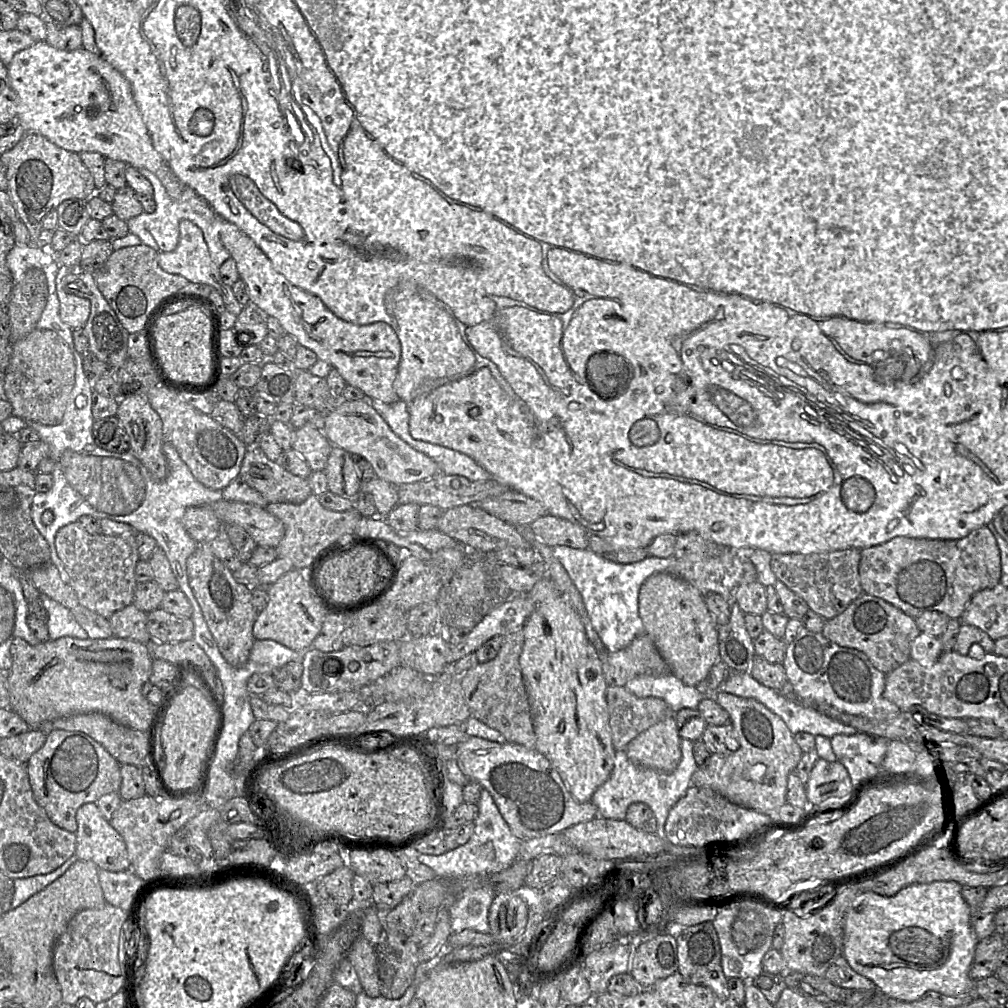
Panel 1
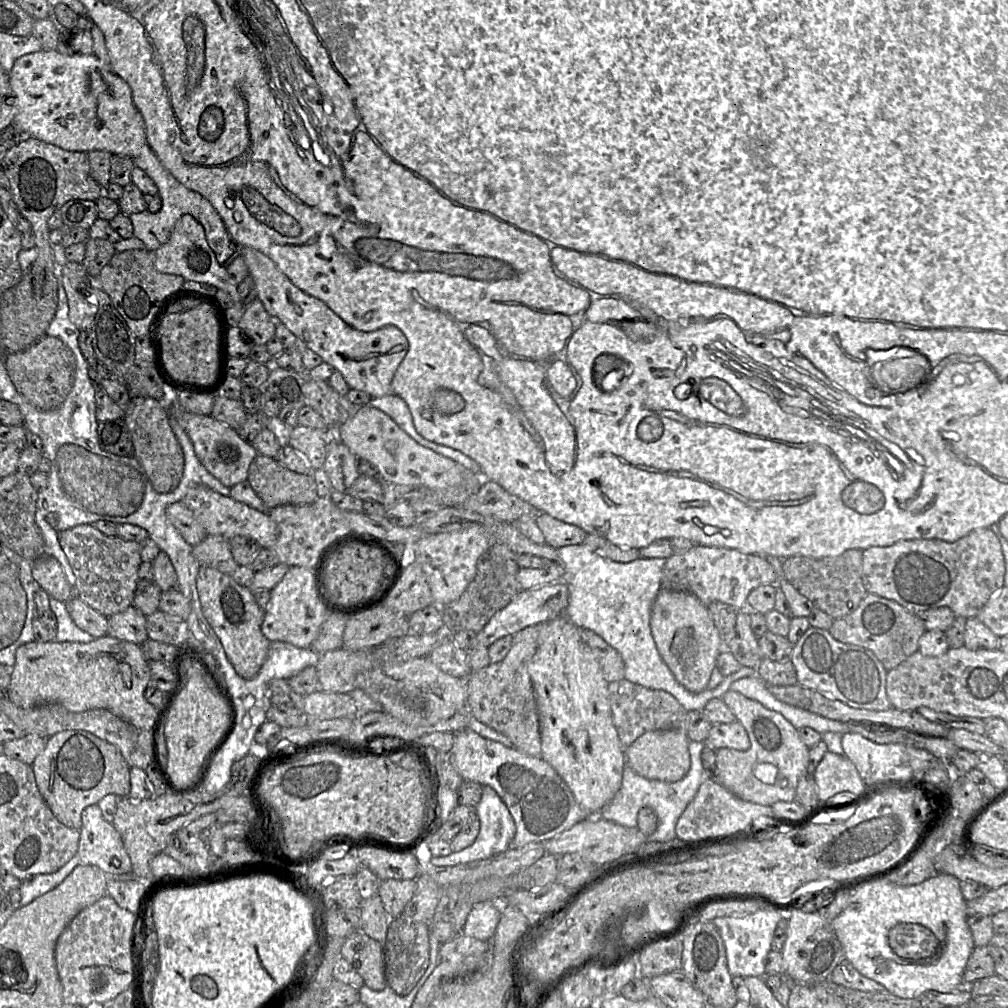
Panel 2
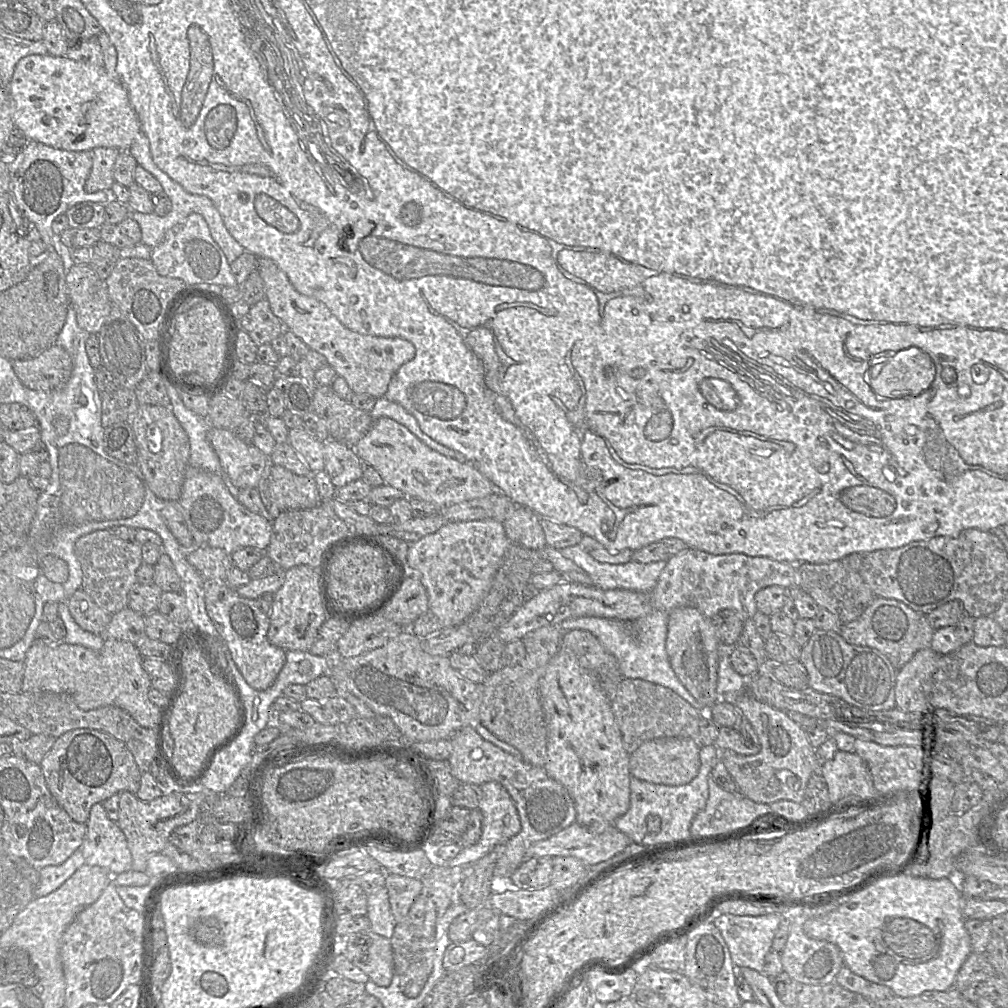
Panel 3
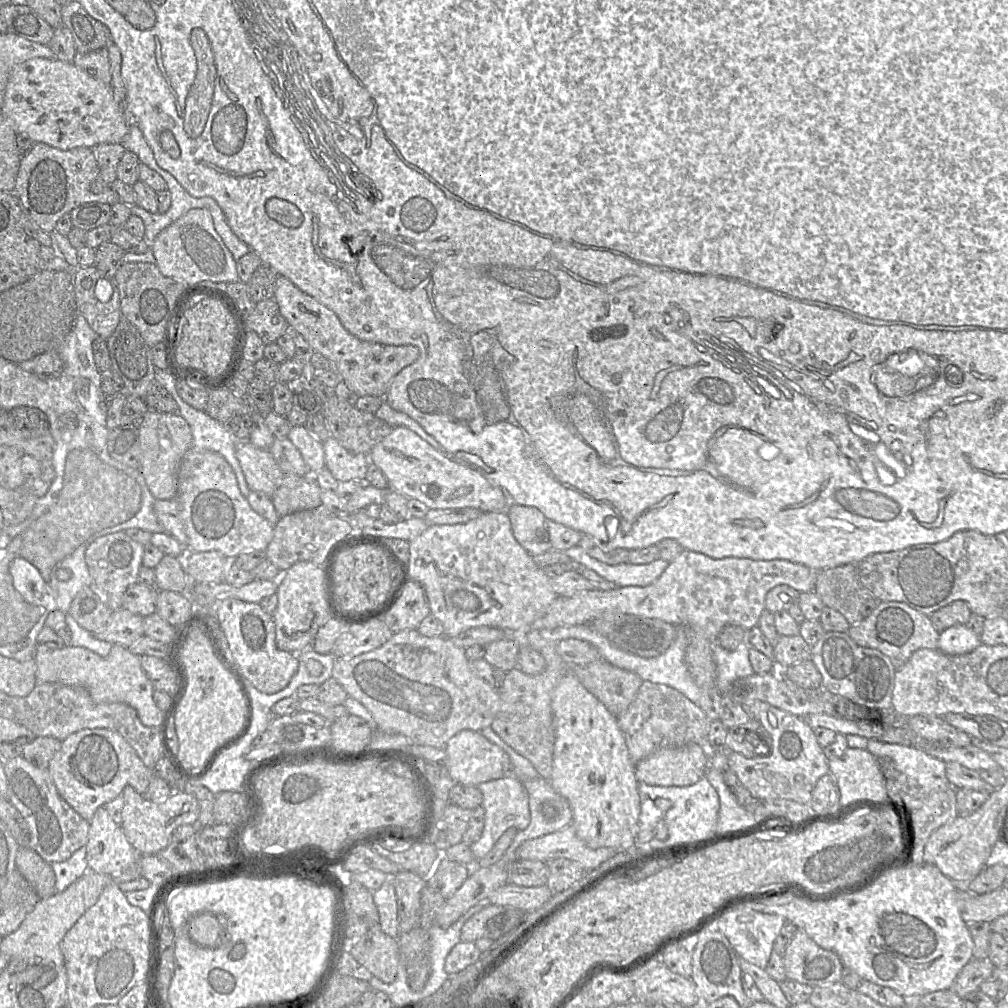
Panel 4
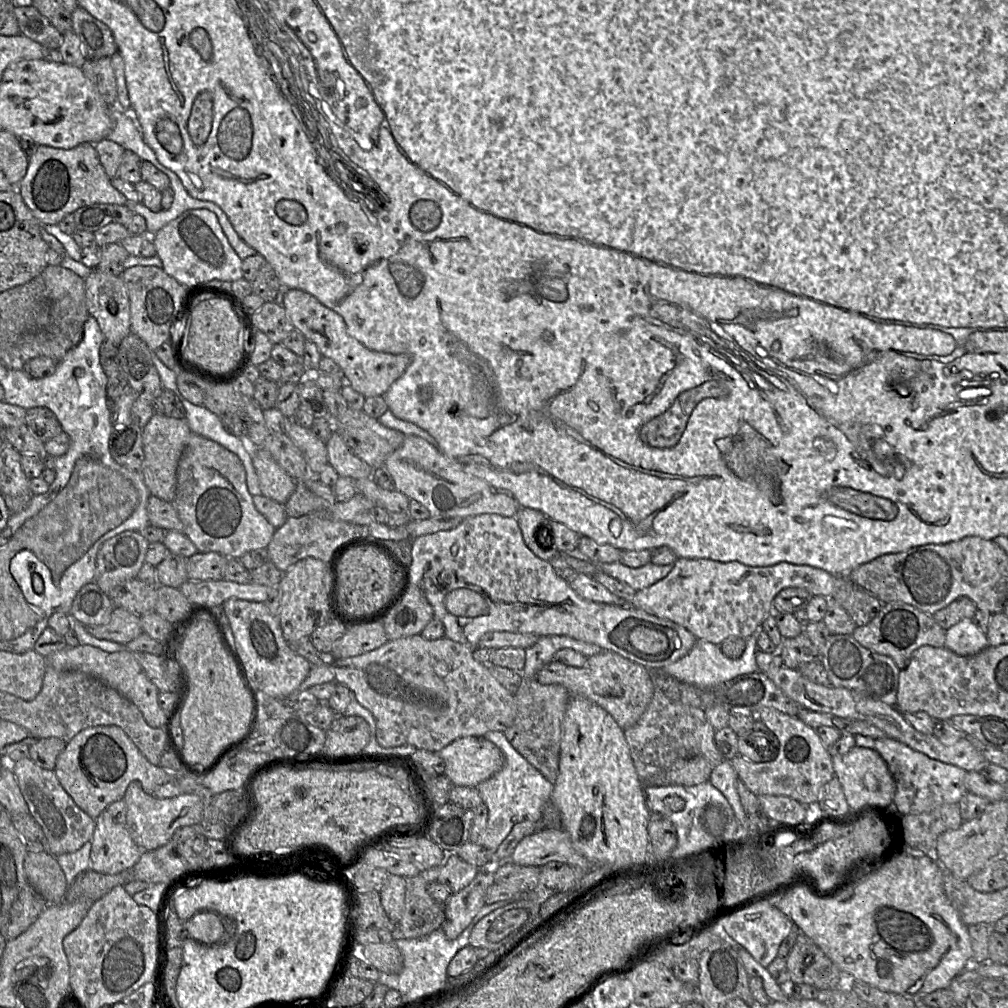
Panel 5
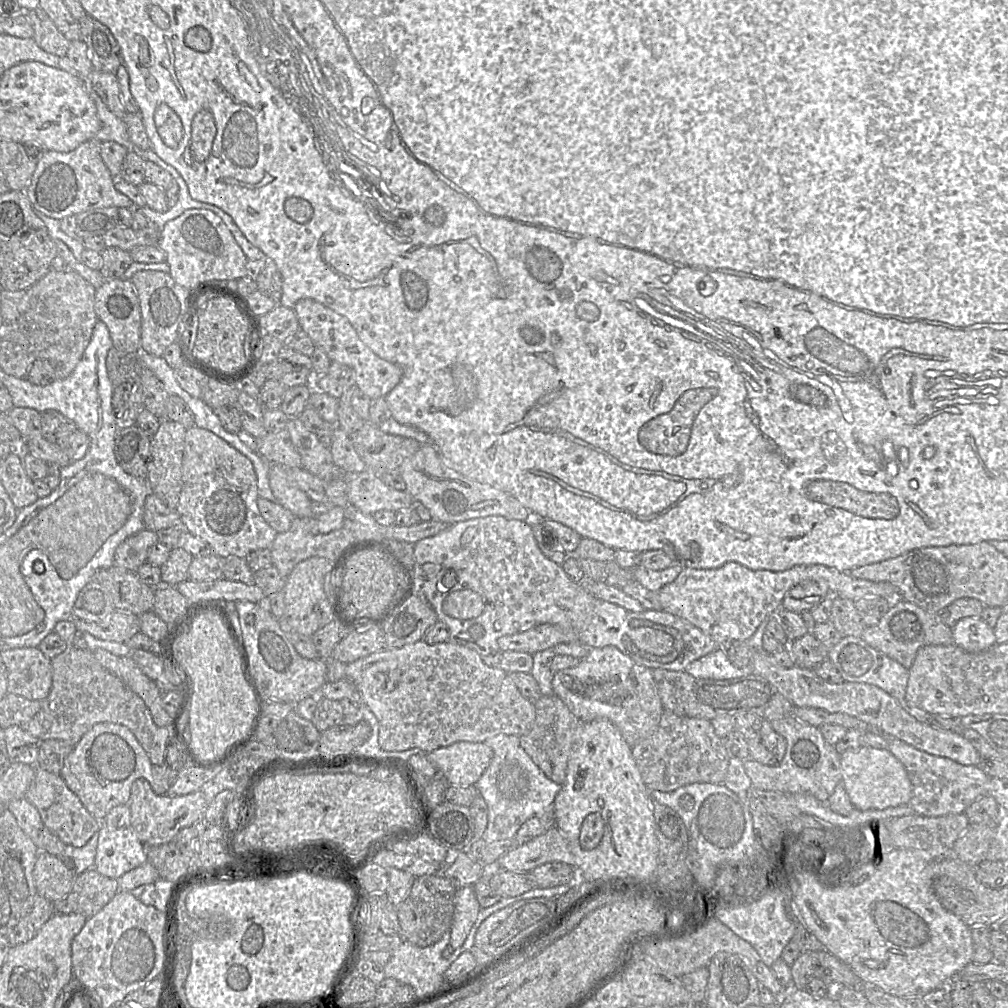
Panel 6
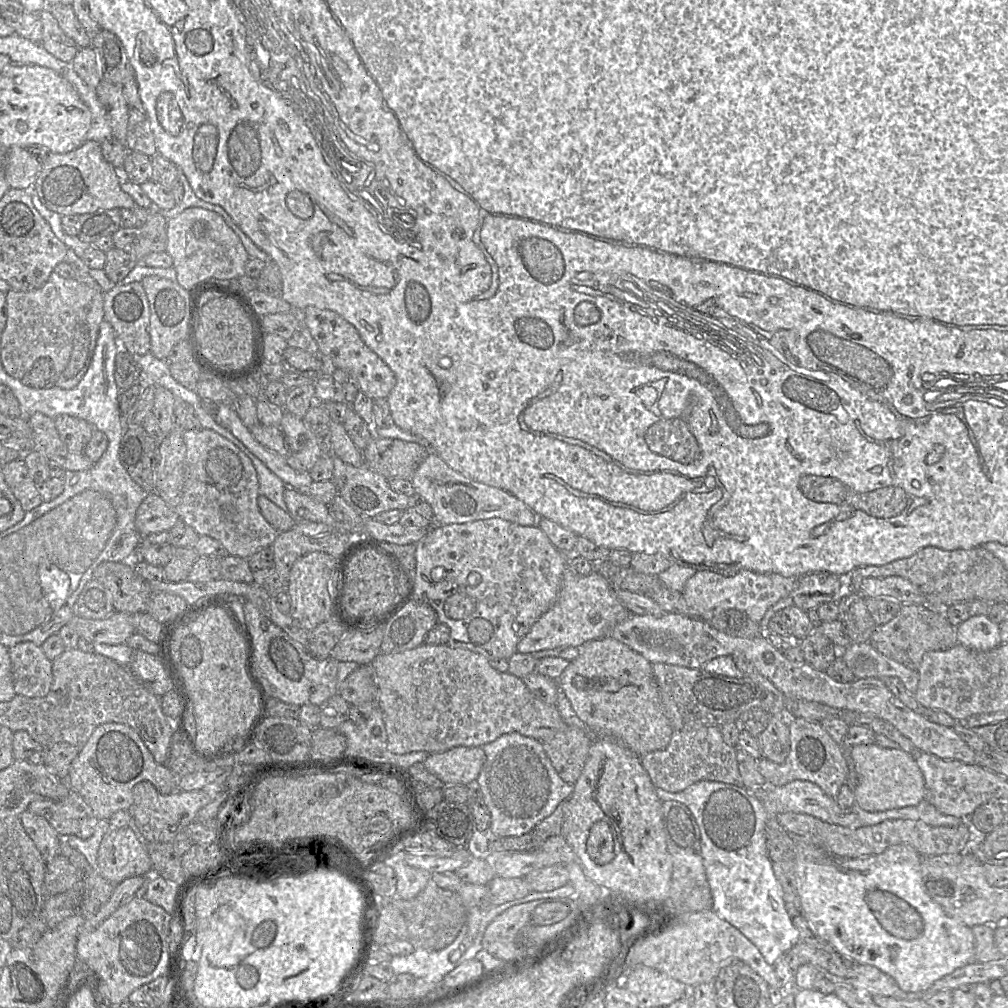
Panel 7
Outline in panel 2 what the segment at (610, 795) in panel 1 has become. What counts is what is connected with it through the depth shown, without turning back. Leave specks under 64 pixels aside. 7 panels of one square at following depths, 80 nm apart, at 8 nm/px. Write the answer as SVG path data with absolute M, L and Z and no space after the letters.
M690 741L689 754L691 766L688 774L679 782L666 783L646 779L638 775L631 767L625 765L622 782L613 799L601 809L597 816L613 821L626 827L637 827L637 815L642 807L653 809L658 817L658 826L655 832L647 836L647 842L669 842L676 838L675 827L678 819L695 798L700 785L706 779L706 772L701 762L701 753L704 743Z

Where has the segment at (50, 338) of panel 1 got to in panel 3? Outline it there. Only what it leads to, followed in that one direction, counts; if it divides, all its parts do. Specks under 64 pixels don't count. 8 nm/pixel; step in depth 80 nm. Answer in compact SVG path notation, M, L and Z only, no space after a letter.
M57 344L34 358L11 362L16 376L25 387L42 392L63 389L73 369L71 356Z

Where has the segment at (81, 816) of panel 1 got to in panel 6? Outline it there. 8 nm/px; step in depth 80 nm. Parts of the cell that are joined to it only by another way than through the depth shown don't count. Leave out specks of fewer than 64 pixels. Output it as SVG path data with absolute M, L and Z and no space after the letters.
M100 822L94 868L100 874L118 879L148 861L147 847L130 826L113 827Z

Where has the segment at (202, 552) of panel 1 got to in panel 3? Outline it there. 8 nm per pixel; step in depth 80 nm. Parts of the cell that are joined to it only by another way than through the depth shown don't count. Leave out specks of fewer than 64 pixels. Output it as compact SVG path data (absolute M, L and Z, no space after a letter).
M205 579L206 610L243 678L252 688L263 691L274 684L283 668L286 661L285 650L269 642L269 618L261 610L259 602L241 597L236 589L223 580Z

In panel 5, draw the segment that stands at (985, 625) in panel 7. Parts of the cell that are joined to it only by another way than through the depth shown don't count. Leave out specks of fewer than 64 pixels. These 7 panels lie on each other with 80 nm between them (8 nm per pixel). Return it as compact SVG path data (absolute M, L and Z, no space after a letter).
M963 619L946 630L945 647L958 655L970 656L988 647L988 641L972 619Z

